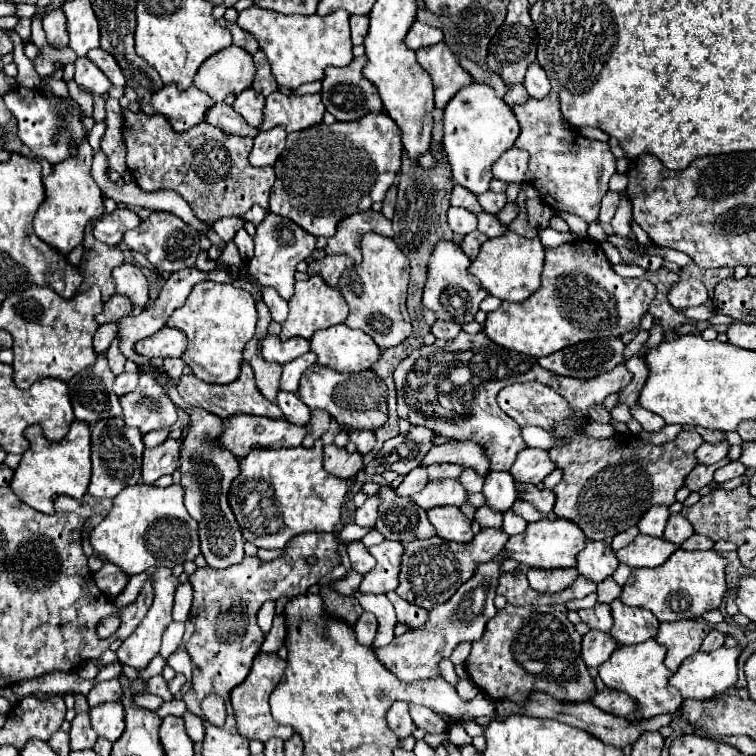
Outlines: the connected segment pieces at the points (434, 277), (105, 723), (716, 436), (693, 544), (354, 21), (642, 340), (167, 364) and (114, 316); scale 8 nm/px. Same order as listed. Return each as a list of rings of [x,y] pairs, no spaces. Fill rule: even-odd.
[[[454,242],[436,244],[436,248],[430,256],[428,280],[426,280],[424,296],[422,296],[424,308],[432,310],[436,314],[436,318],[446,320],[446,322],[454,322],[458,326],[468,324],[468,322],[474,320],[480,302],[488,296],[488,292],[468,272],[468,266],[470,266],[470,258],[462,252],[462,248],[458,244],[454,244]]]
[[[106,702],[90,710],[90,722],[98,736],[116,742],[124,732],[124,706],[120,702]]]
[[[696,426],[696,432],[704,438],[704,442],[710,442],[710,444],[716,444],[716,442],[726,440],[726,434],[724,432],[718,432],[718,430],[708,430],[708,428]]]
[[[694,534],[682,544],[682,548],[686,548],[686,550],[708,550],[712,546],[714,546],[714,542],[702,534]]]
[[[350,16],[350,28],[352,28],[352,44],[358,46],[364,42],[364,36],[368,34],[368,16]]]
[[[640,330],[640,332],[636,334],[636,338],[626,346],[626,356],[634,356],[634,354],[646,344],[646,340],[648,340],[648,332],[646,332],[646,330]]]
[[[164,358],[164,370],[170,378],[178,380],[184,374],[184,368],[186,368],[186,364],[180,358]]]
[[[114,294],[112,300],[108,300],[104,304],[102,314],[96,316],[98,324],[108,324],[108,322],[116,322],[122,316],[128,316],[132,312],[132,304],[128,304],[128,300],[124,300],[124,296]]]

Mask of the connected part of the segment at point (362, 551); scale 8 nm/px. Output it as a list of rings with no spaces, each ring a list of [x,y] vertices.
[[[354,540],[350,544],[346,544],[346,550],[348,550],[348,558],[350,558],[350,564],[354,570],[358,570],[360,574],[366,574],[374,568],[376,560],[374,556],[366,550],[366,546],[362,544],[362,540]]]

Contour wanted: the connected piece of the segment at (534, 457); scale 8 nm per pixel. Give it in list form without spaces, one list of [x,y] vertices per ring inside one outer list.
[[[524,448],[518,456],[516,462],[510,470],[514,480],[518,482],[530,482],[530,484],[540,484],[556,464],[550,460],[550,454],[540,448]]]

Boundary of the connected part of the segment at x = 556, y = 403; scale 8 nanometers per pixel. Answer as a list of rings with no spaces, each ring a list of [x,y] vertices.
[[[538,382],[510,384],[498,392],[498,406],[520,426],[540,426],[552,432],[552,426],[572,416],[568,402],[552,388]]]

